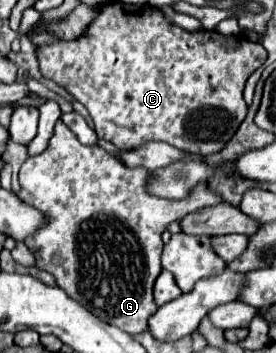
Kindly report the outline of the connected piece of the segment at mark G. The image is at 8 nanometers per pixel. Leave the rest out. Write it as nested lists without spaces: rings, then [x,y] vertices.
[[[61,119],[55,125],[55,135],[49,139],[49,147],[39,155],[29,157],[19,169],[19,197],[49,217],[49,225],[41,229],[41,233],[25,239],[25,245],[37,257],[35,265],[53,273],[57,285],[65,289],[69,297],[81,301],[81,305],[85,305],[91,313],[97,313],[103,321],[109,321],[131,335],[145,331],[149,317],[157,311],[153,301],[153,283],[161,273],[161,233],[171,221],[223,203],[223,197],[211,189],[207,181],[195,185],[195,189],[179,201],[151,195],[147,189],[149,181],[151,177],[147,169],[137,169],[135,175],[133,169],[125,167],[121,161],[113,161],[113,157],[109,157],[99,145],[79,143],[75,133],[69,131]]]

